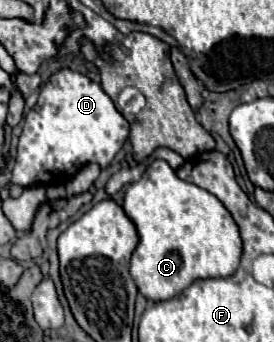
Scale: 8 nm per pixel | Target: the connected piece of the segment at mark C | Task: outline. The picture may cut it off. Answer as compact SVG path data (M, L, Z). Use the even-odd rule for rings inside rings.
M153 161L143 177L127 187L123 209L139 231L131 277L145 299L167 301L197 279L229 277L237 271L241 237L231 213L209 191L181 181L165 161Z

